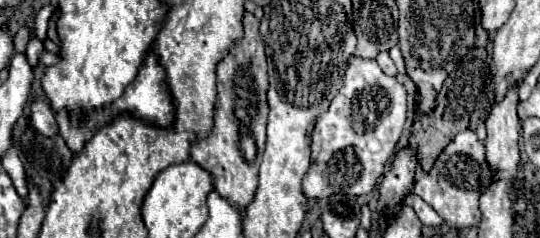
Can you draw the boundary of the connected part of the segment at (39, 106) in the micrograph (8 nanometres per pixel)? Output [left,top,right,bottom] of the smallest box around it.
[29,100,57,136]

